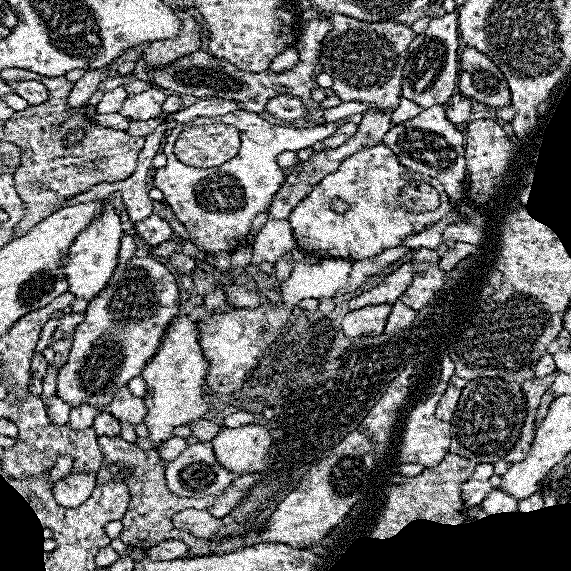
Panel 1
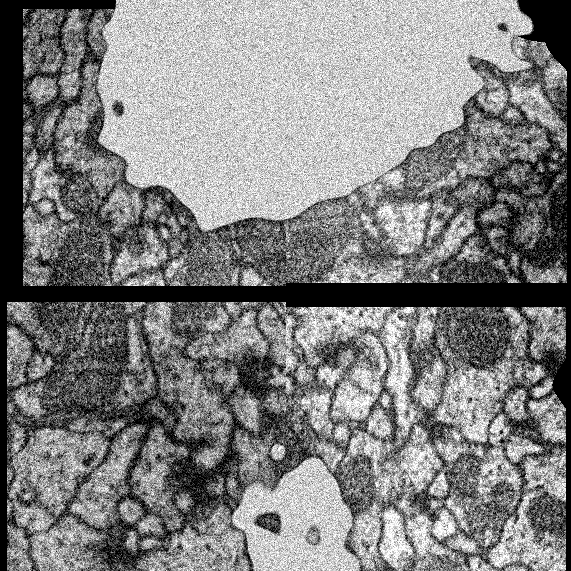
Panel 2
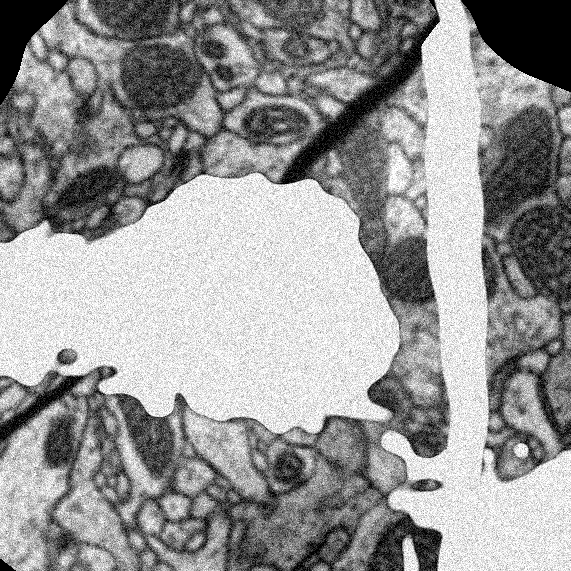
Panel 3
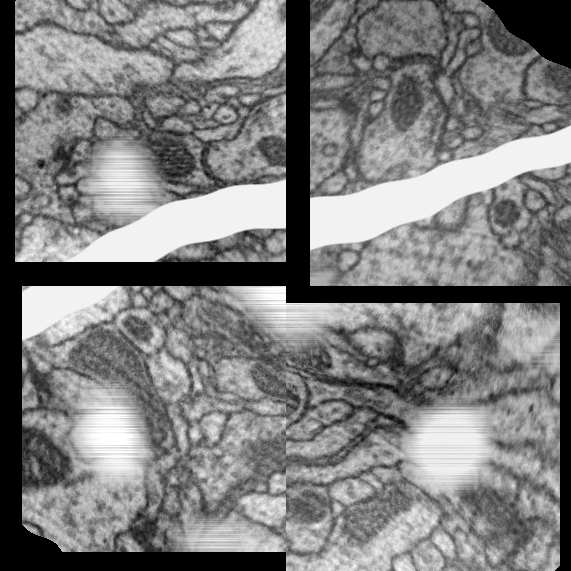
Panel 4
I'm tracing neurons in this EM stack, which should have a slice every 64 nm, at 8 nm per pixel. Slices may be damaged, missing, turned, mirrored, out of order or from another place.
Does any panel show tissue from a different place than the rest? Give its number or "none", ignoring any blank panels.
2

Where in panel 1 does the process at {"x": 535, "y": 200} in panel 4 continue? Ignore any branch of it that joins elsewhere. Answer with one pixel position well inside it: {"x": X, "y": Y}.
{"x": 458, "y": 109}

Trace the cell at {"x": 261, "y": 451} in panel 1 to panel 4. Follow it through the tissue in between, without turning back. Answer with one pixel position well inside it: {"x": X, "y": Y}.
{"x": 171, "y": 378}

